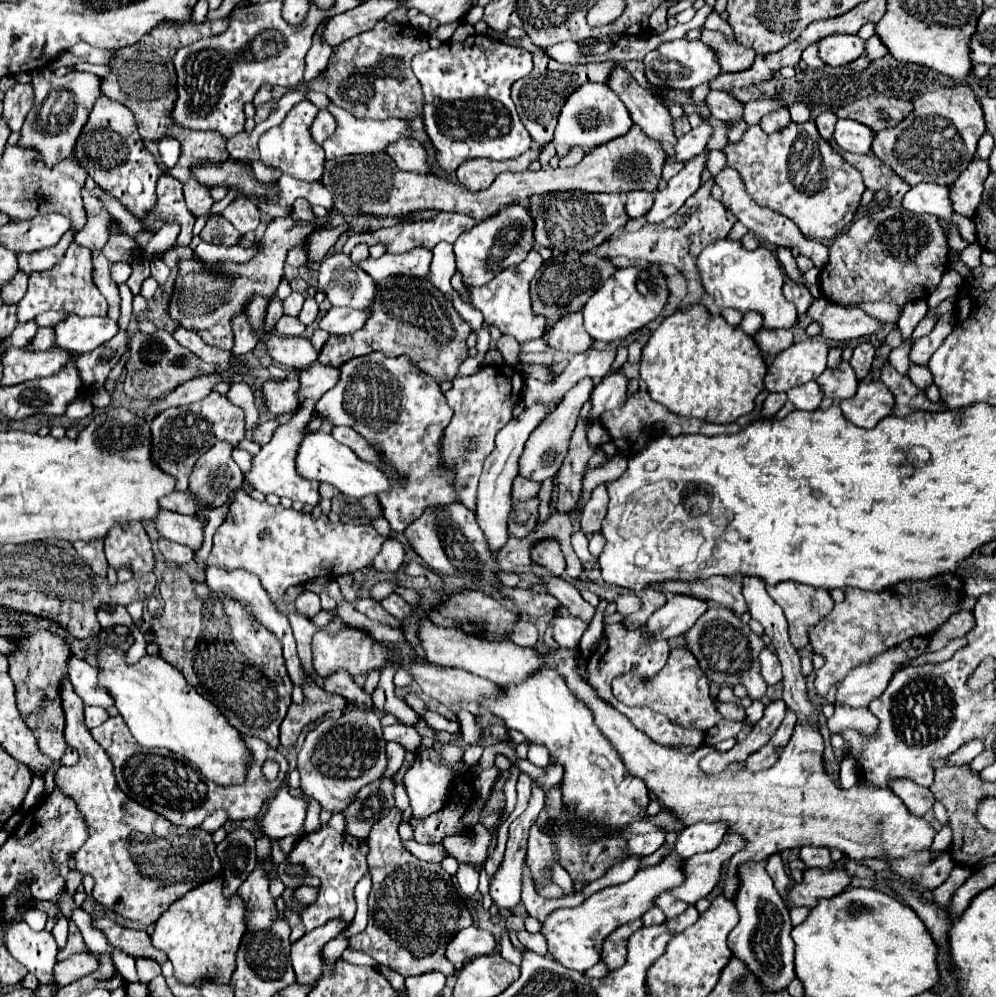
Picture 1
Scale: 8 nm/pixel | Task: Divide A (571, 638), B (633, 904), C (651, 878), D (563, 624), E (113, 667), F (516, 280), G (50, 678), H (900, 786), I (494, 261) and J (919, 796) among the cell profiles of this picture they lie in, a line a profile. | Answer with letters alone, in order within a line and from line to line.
A D
B C
E
F
G
H J
I

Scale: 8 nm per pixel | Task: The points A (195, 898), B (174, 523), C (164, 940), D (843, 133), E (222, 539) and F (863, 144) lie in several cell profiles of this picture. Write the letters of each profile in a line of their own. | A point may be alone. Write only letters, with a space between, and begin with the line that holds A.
A C
B
D F
E

